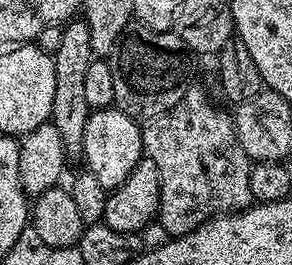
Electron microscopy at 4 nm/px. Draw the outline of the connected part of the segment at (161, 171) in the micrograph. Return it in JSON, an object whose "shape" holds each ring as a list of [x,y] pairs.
{"shape":[[[188,87],[185,95],[168,113],[157,115],[142,126],[143,152],[157,163],[157,175],[161,175],[157,225],[167,232],[168,238],[185,235],[213,217],[222,217],[224,213],[241,213],[250,209],[255,201],[253,190],[249,187],[253,162],[237,139],[232,114],[218,109],[205,90],[195,88]]]}

